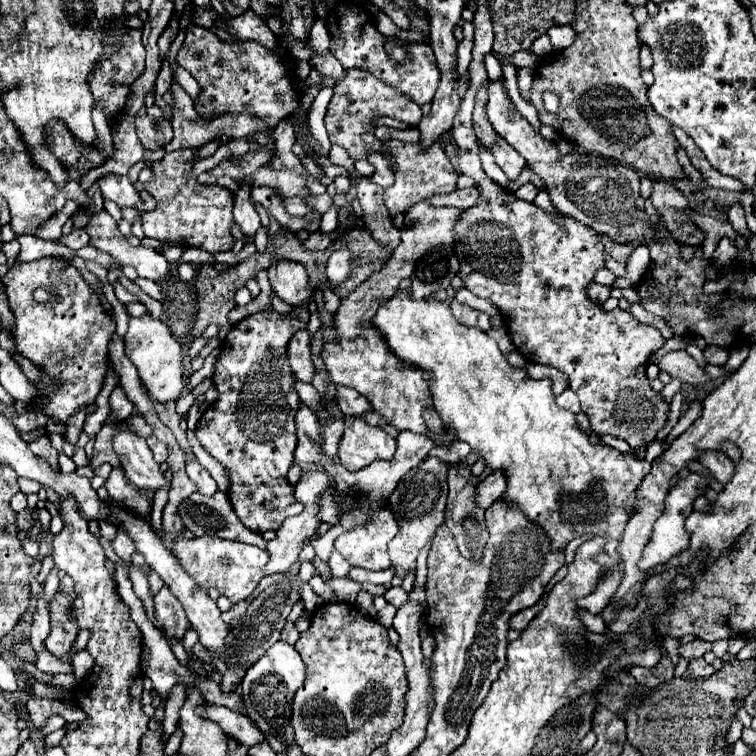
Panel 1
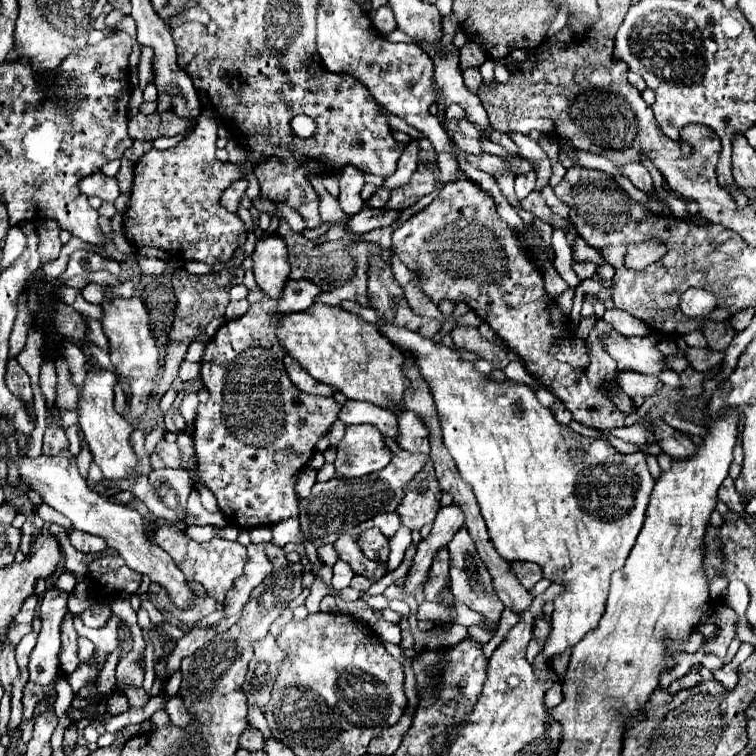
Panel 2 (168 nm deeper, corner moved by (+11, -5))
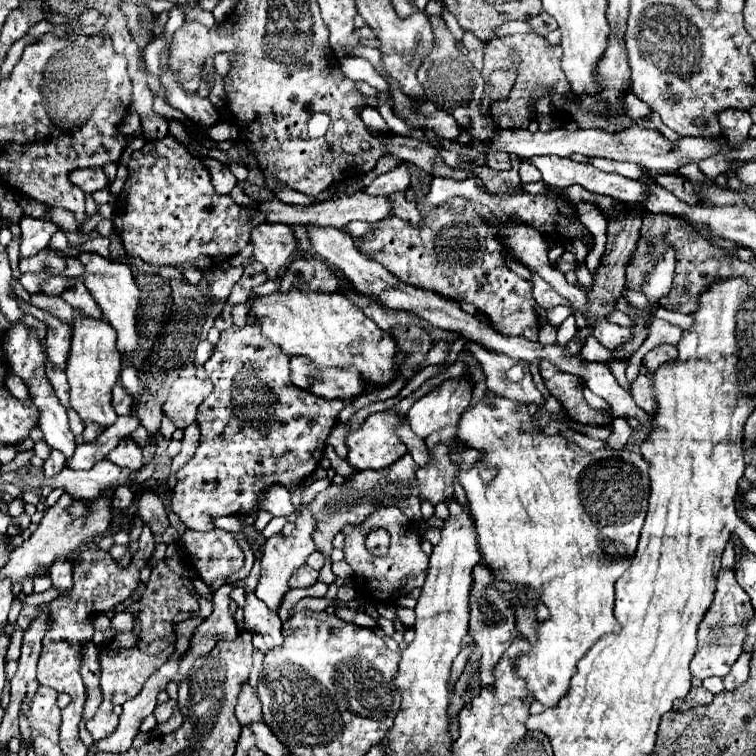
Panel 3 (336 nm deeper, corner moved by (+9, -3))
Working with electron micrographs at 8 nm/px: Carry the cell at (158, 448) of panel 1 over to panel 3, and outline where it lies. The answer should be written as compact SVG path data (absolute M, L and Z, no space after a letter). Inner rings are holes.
M130 437L122 439L122 441L116 445L116 449L112 449L110 455L108 455L108 459L110 459L112 463L120 465L120 467L126 467L126 469L134 471L134 473L140 471L142 465L144 465L140 445L138 445L134 439L130 439Z

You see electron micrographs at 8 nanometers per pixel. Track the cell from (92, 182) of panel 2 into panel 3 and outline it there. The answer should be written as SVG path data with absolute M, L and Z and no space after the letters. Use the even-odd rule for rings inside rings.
M86 167L86 169L76 169L70 173L70 181L78 185L84 193L94 193L102 191L108 187L108 177L102 167Z

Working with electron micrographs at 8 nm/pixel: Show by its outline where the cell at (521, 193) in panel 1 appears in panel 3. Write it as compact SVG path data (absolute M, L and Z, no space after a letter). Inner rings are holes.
M522 163L520 165L520 179L522 179L522 183L536 183L542 177L538 175L538 171L534 171L534 167L528 167L528 163Z

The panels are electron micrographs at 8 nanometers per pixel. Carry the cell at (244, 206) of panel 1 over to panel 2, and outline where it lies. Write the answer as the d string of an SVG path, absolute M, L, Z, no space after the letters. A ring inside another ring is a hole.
M244 179L234 181L234 183L222 193L220 203L222 203L228 211L236 213L236 211L238 211L238 205L240 205L240 197L242 197L242 193L246 191L246 187L248 187L248 181L244 181Z

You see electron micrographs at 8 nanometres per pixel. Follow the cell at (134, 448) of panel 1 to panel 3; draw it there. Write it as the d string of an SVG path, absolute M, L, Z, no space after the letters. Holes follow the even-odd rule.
M74 311L72 349L70 363L66 367L70 383L70 405L84 423L96 423L100 429L106 429L116 421L116 411L112 407L112 387L120 377L122 357L118 357L118 351L114 351L114 343L116 331L104 319L86 319L86 315L78 315L78 311Z

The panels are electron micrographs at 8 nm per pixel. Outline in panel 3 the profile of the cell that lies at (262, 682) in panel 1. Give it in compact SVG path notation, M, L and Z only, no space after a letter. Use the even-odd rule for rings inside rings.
M246 591L244 605L244 621L246 629L254 633L254 647L260 653L270 653L274 647L282 645L282 623L278 619L278 611L270 611L260 599L256 599L254 591Z

